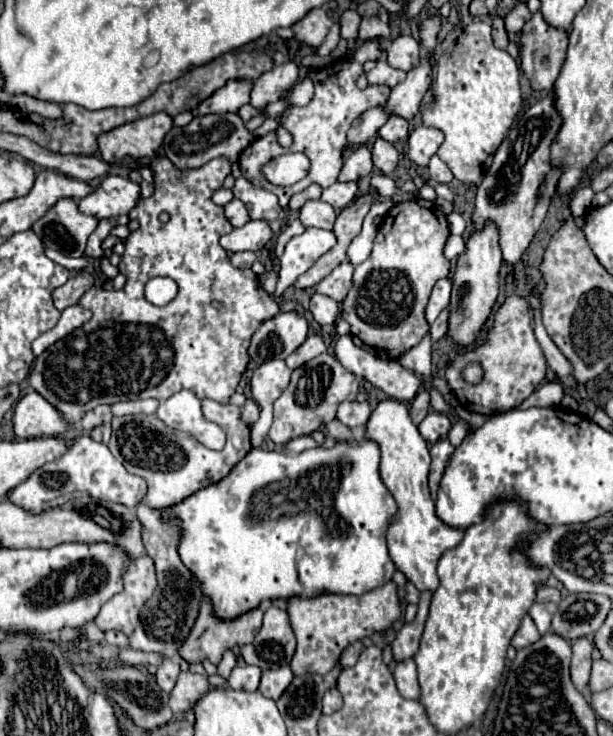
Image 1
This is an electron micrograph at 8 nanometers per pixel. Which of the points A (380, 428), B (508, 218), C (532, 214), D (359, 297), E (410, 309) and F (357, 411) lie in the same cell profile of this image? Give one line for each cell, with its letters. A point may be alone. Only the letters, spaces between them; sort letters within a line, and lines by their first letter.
A
B C
D E
F

